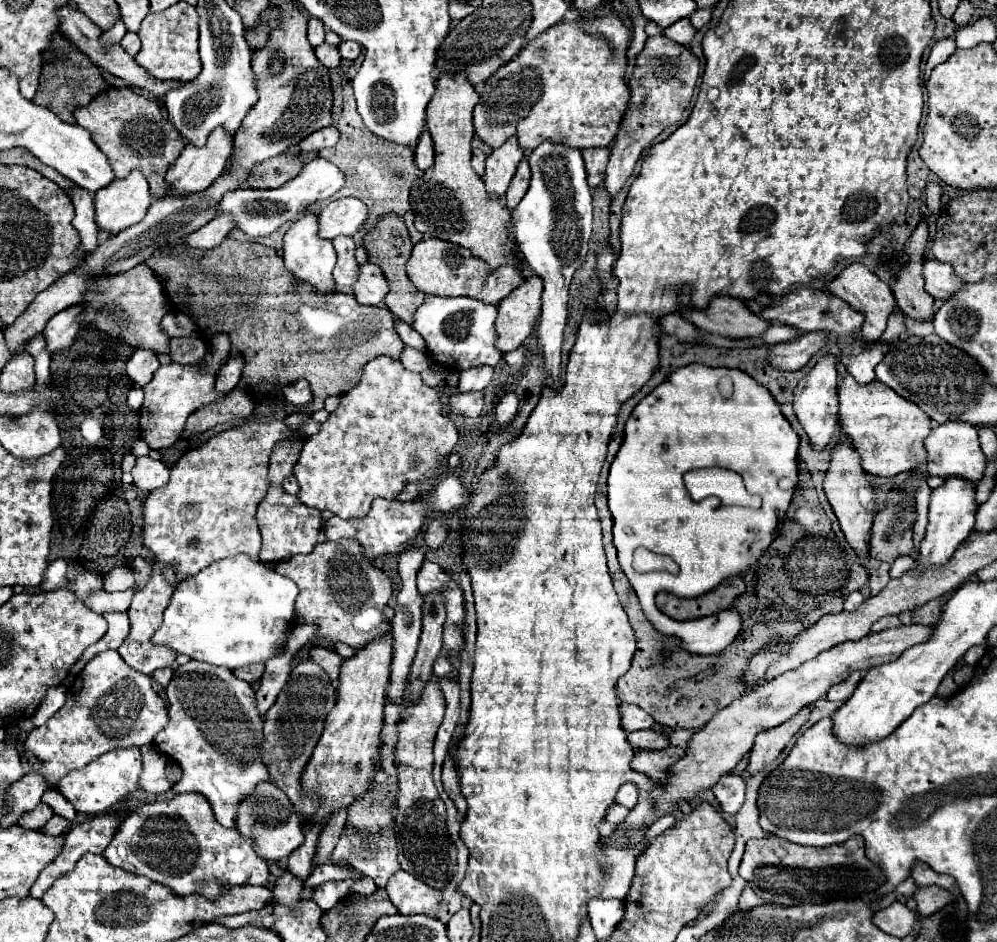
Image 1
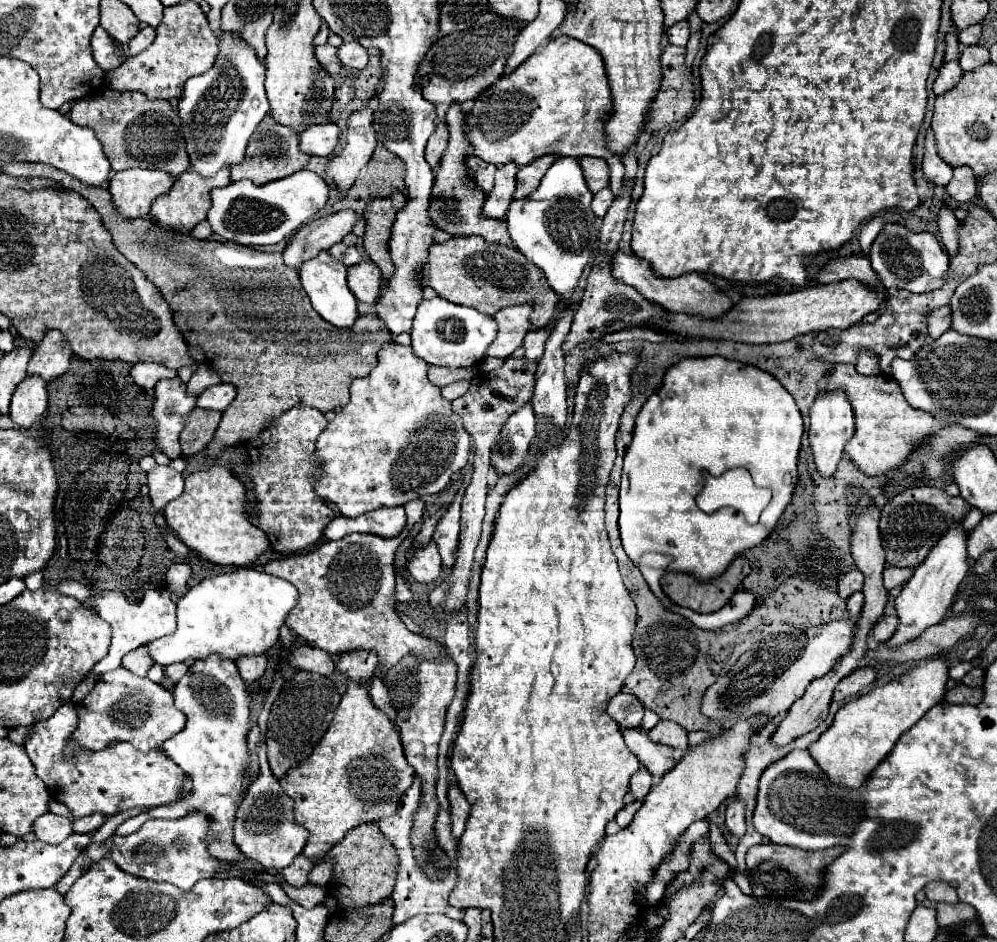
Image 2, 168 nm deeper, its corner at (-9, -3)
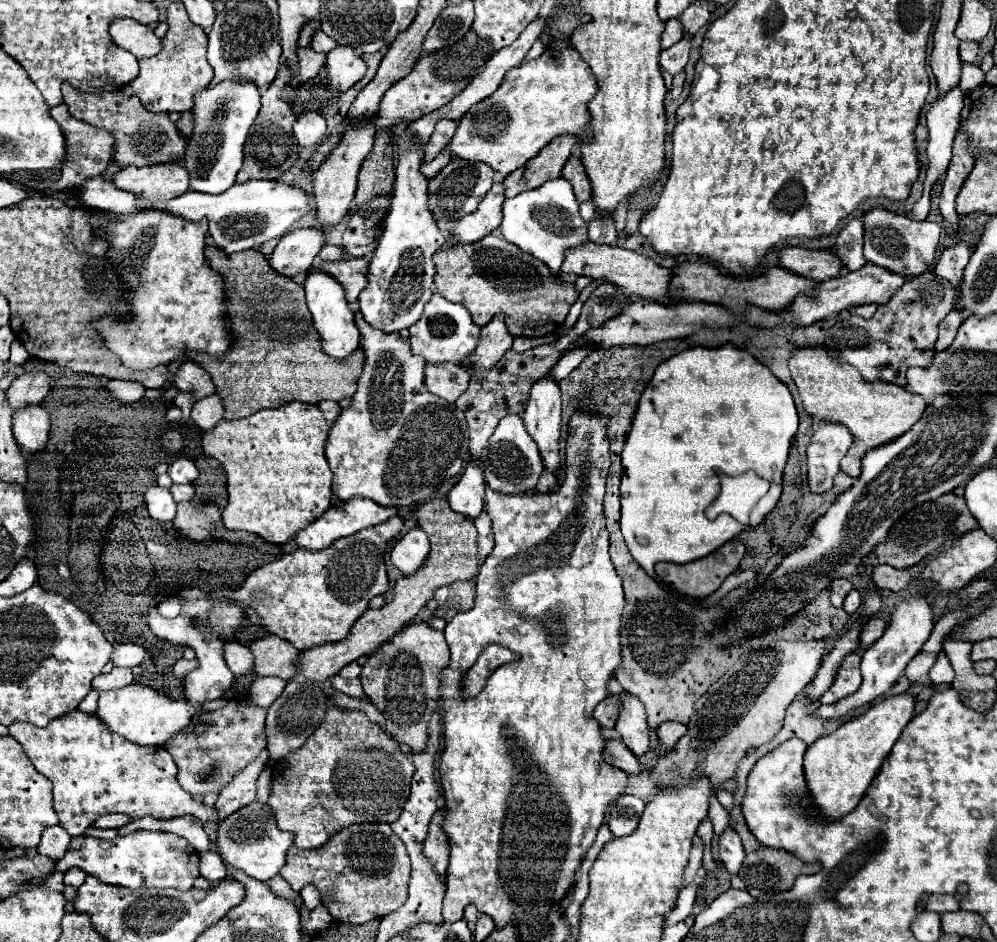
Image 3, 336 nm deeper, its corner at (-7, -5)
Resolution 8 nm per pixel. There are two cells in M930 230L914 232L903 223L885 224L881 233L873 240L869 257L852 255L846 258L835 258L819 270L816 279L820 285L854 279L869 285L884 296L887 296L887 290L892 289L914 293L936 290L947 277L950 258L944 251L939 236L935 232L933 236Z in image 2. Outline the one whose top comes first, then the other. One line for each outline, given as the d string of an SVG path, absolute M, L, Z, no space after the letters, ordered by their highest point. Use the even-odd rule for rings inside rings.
M889 223L885 224L881 233L873 240L868 260L870 260L871 266L878 276L878 280L882 282L882 286L886 290L902 289L908 290L908 292L923 293L936 290L944 283L950 267L950 258L946 254L946 251L944 251L939 236L935 232L935 236L933 236L930 230L914 232L914 230L905 227L903 223Z
M865 255L847 256L846 258L835 258L827 262L819 270L816 279L819 284L832 284L832 282L845 281L845 279L854 279L869 285L878 293L887 296L887 290L878 280L878 276L871 266L870 260Z

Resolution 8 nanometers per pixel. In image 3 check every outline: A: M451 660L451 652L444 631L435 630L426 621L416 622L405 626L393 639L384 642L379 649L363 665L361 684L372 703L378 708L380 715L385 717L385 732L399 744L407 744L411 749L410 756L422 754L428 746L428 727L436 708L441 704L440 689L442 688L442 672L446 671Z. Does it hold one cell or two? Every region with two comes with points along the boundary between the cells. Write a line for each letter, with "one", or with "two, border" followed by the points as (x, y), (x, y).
A: one

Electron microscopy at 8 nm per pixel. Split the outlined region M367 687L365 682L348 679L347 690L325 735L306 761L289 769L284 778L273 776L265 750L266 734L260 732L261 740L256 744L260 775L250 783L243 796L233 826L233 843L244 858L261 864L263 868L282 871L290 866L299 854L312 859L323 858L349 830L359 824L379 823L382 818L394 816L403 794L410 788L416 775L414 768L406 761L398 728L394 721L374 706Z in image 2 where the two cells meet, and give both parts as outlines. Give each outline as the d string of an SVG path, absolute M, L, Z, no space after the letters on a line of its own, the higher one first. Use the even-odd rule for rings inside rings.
M348 679L347 690L321 741L317 743L306 761L299 762L289 769L284 778L279 779L282 790L292 798L293 821L309 832L302 851L307 858L323 858L349 830L359 824L379 823L382 818L394 816L403 794L416 777L414 768L406 761L398 728L394 721L374 706L367 687L365 682Z
M261 733L257 742L257 755L260 775L247 789L243 801L237 808L233 826L233 843L239 848L244 858L261 864L263 868L282 871L293 863L297 855L302 854L309 832L293 821L293 801L282 790L279 779L273 776L265 750L266 734Z

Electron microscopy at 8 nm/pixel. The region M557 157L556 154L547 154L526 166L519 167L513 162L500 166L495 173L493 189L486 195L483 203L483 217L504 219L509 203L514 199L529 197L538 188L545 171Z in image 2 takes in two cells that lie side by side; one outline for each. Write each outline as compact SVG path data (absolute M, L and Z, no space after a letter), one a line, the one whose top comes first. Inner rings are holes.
M547 154L545 157L536 158L536 161L530 162L529 165L520 167L516 175L516 190L514 199L529 197L536 188L538 188L545 171L553 165L556 154Z
M510 162L496 170L494 186L491 193L486 195L482 215L492 220L504 219L509 203L514 200L516 190L516 175L520 167Z

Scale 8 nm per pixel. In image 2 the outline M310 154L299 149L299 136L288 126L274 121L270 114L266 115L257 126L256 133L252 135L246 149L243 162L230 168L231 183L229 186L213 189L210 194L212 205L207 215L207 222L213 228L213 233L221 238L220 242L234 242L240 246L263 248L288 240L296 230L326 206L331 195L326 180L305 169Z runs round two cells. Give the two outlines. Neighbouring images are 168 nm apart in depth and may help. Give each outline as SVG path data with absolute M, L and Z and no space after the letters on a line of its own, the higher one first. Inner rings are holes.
M270 114L266 115L257 126L256 133L252 135L246 149L246 156L243 162L230 168L231 181L249 179L256 185L265 185L268 182L292 176L305 169L310 154L305 154L299 149L299 136L288 126L283 126L274 121Z
M306 169L265 185L253 184L249 179L232 181L229 186L209 192L212 205L206 220L213 233L221 238L220 242L234 242L254 249L274 245L288 240L326 206L331 193L325 181Z

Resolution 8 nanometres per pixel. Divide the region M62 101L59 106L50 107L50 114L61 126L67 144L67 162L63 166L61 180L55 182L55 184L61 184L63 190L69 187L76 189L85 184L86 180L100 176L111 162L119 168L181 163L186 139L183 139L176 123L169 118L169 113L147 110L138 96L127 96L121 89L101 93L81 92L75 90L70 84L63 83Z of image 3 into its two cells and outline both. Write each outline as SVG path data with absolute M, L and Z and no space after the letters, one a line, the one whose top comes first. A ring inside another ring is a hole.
M63 83L62 101L76 120L111 133L114 139L111 162L119 168L181 163L186 139L183 139L176 123L169 118L169 113L147 110L138 96L127 96L121 89L101 93L81 92Z
M63 102L59 106L50 107L50 114L64 132L68 155L67 162L62 169L61 180L55 184L61 184L63 190L69 187L76 189L85 184L86 180L100 176L112 161L114 139L111 133L76 120L69 114L68 106Z

